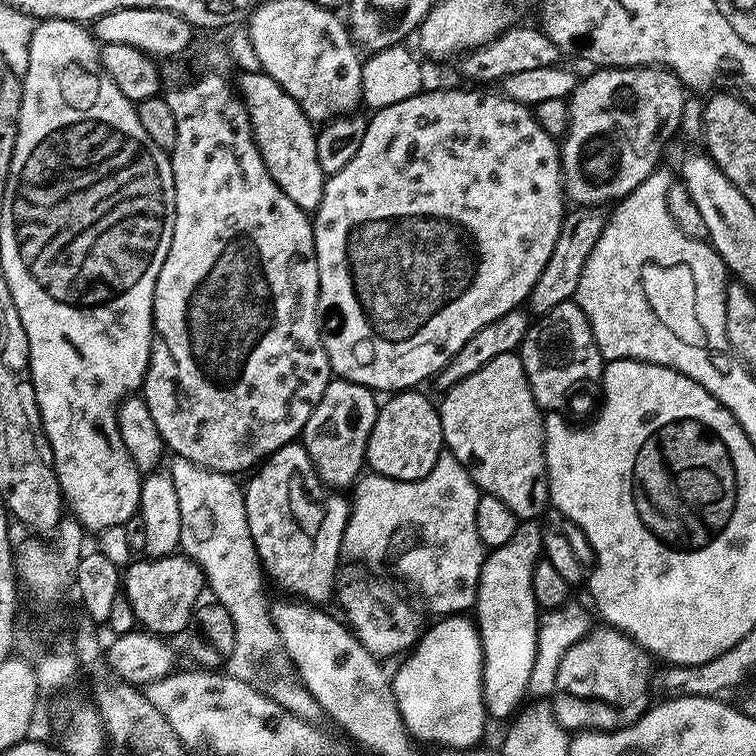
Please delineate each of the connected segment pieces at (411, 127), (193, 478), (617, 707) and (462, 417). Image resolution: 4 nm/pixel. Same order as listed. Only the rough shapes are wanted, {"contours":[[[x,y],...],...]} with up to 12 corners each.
{"contours":[[[500,90],[377,107],[312,233],[333,373],[431,381],[566,215]],[[172,456],[179,551],[228,590],[235,652],[257,681],[299,720],[320,704],[283,652],[266,578],[231,473]],[[593,627],[562,654],[552,713],[572,734],[634,724],[650,653]],[[516,352],[439,401],[447,451],[521,521],[550,504]]]}

